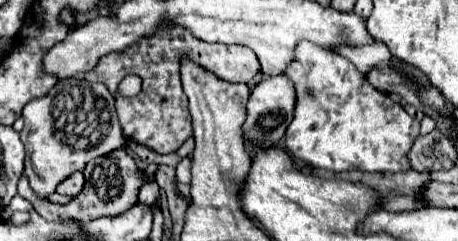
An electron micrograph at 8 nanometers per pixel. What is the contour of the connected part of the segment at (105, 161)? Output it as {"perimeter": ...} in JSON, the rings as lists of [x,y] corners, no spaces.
{"perimeter":[[[117,149],[117,151],[111,151],[109,155],[101,155],[97,159],[93,159],[91,163],[87,163],[87,167],[83,169],[83,175],[85,175],[85,187],[83,191],[69,203],[69,205],[55,205],[51,201],[45,201],[45,199],[39,199],[29,183],[27,183],[27,177],[21,175],[19,179],[19,189],[17,193],[27,199],[29,203],[37,203],[33,205],[33,209],[47,221],[55,221],[55,219],[63,219],[63,217],[71,217],[71,219],[81,219],[83,223],[89,223],[89,221],[95,221],[99,217],[113,217],[113,215],[119,215],[119,213],[125,213],[129,207],[133,207],[137,203],[137,195],[139,195],[139,187],[143,185],[143,177],[141,177],[141,171],[137,169],[133,157],[125,151],[125,149]]]}

